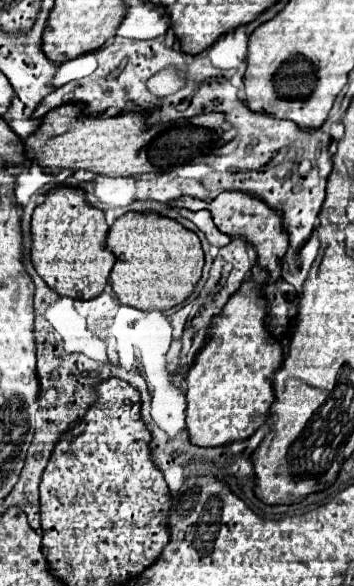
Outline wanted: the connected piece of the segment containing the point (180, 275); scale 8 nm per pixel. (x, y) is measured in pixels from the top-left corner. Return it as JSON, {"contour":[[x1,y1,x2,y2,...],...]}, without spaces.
{"contour":[[129,212,121,216,107,236,107,248,115,254,115,266,111,270,111,288,121,304,127,304,137,310,169,310,181,304,195,288,201,278,203,268,203,250,197,234,183,228,179,222,161,218,157,214,135,214]]}

